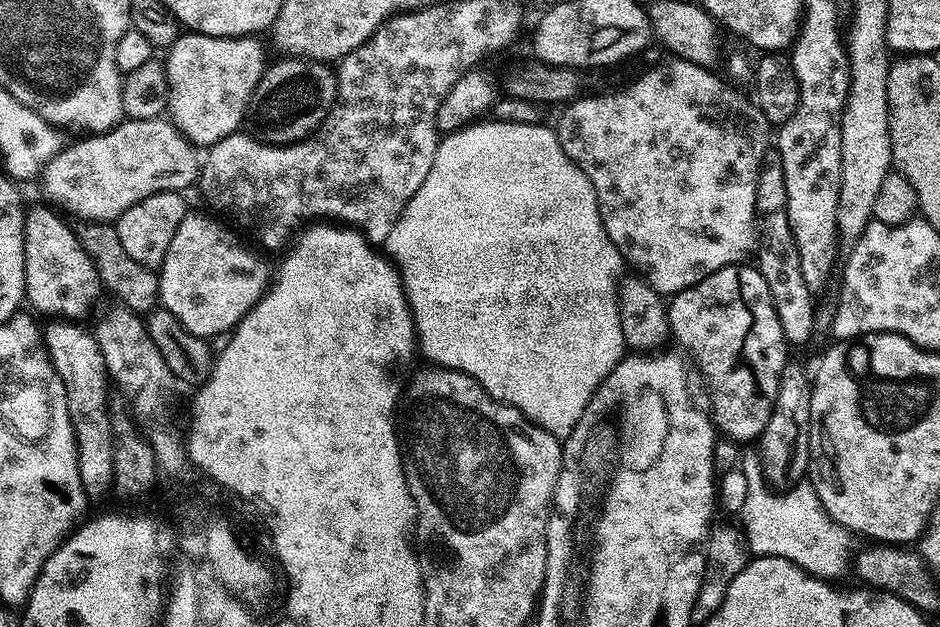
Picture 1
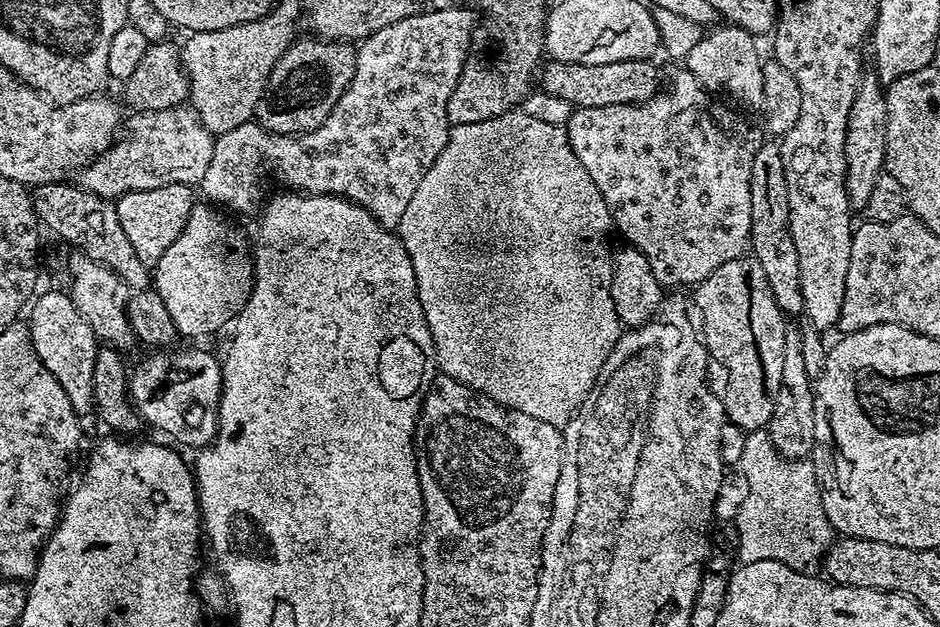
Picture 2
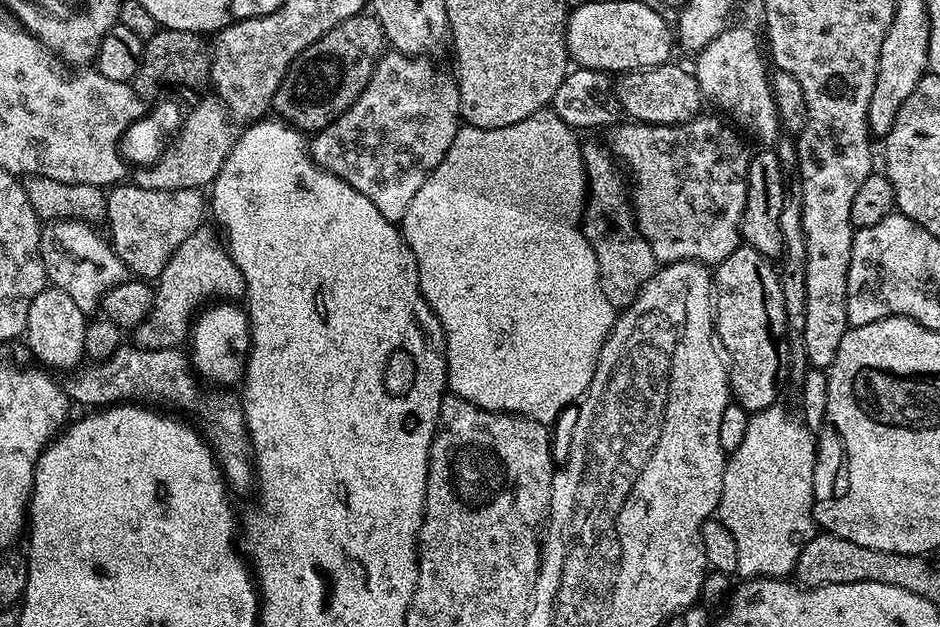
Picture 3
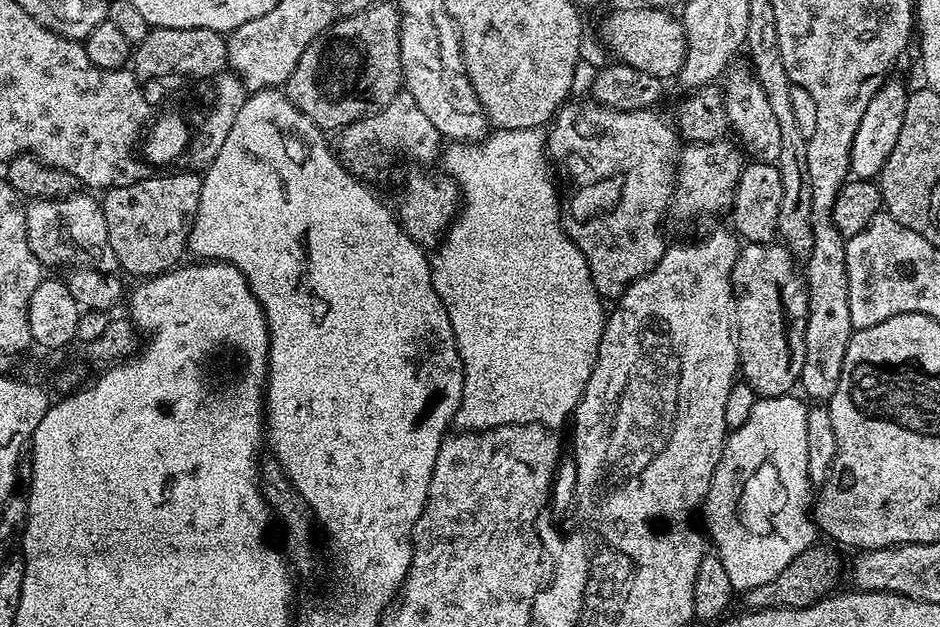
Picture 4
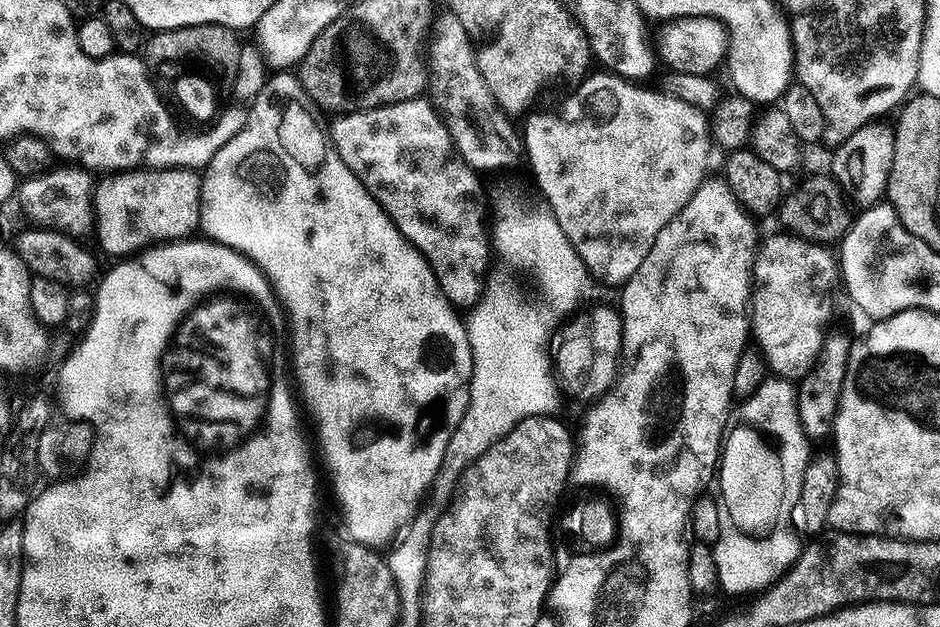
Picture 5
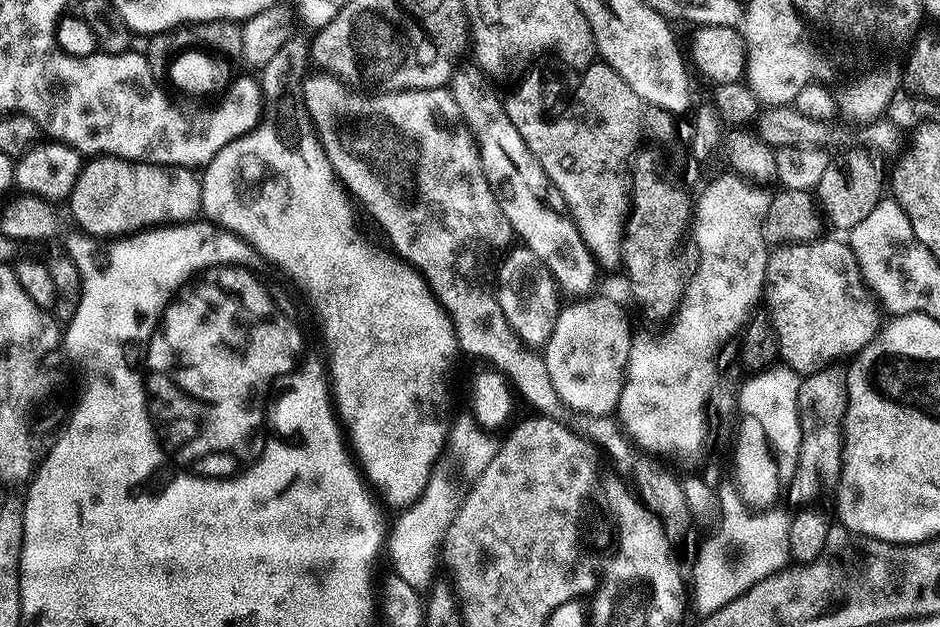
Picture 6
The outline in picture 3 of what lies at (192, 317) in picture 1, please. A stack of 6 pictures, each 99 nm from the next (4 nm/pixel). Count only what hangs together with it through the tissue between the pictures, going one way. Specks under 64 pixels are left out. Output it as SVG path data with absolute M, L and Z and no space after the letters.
M201 226L190 234L190 238L186 238L186 242L182 242L182 246L178 246L178 250L174 250L155 281L148 319L131 329L130 340L137 348L174 348L183 345L183 340L185 343L189 339L194 317L205 305L217 298L240 298L245 295L246 285L240 268L232 261L225 241L217 236L208 226Z

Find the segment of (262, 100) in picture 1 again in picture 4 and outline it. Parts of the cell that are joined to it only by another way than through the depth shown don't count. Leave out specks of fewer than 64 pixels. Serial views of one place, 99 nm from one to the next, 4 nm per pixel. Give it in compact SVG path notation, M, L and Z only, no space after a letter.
M374 2L361 12L335 20L325 32L312 39L310 46L302 50L302 58L298 58L298 66L294 66L290 74L286 91L290 102L298 106L298 110L306 114L308 121L317 128L339 130L361 120L373 109L379 110L389 104L401 91L403 74L400 65L400 13L395 3Z

